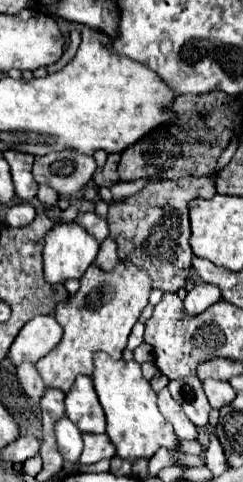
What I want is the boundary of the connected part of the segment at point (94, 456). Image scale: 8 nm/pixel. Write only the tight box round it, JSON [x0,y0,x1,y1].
[79,434,115,464]

